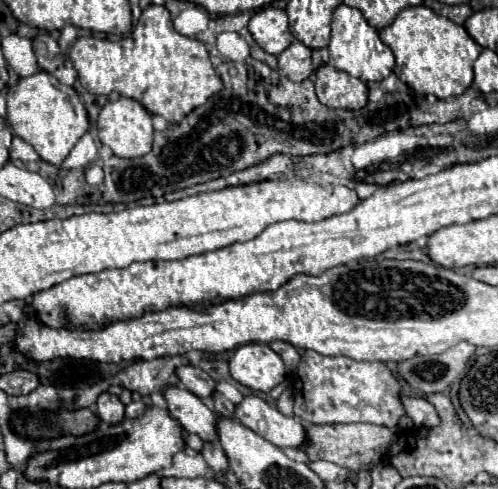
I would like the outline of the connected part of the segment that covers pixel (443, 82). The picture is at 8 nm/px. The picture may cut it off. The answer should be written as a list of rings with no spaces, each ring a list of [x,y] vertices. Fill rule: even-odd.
[[[424,5],[402,9],[396,19],[380,31],[380,39],[396,55],[396,73],[420,95],[436,95],[448,99],[464,93],[472,79],[472,63],[480,55],[482,47],[466,33],[462,25],[452,23],[448,17],[436,15]]]

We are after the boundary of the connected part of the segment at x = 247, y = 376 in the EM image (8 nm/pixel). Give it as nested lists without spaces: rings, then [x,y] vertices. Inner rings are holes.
[[[248,343],[236,349],[230,359],[230,375],[252,391],[268,393],[284,381],[284,361],[264,343]]]

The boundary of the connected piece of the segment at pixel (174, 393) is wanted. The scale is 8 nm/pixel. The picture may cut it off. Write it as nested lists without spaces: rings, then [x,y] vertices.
[[[184,385],[166,387],[164,391],[170,415],[184,427],[184,431],[198,435],[202,441],[216,441],[216,413],[208,409],[200,397],[190,393]]]

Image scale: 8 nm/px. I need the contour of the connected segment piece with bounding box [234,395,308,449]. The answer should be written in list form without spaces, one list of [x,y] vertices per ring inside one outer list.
[[[254,395],[244,397],[244,401],[236,405],[234,419],[280,449],[300,449],[308,443],[308,433],[300,419],[282,415],[276,407],[270,407]]]

